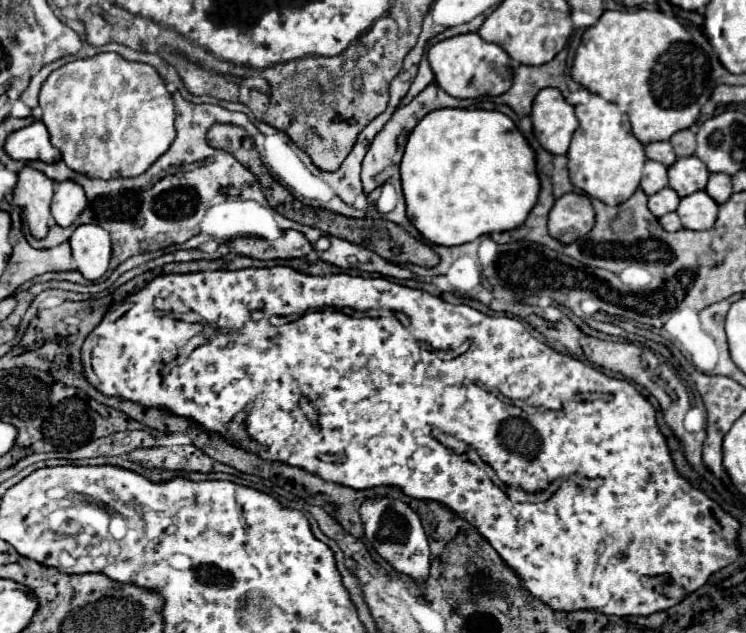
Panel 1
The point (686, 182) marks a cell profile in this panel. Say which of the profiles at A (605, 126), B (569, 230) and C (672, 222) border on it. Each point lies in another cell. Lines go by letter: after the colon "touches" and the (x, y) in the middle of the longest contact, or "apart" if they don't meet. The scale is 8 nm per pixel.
A: apart
B: apart
C: apart

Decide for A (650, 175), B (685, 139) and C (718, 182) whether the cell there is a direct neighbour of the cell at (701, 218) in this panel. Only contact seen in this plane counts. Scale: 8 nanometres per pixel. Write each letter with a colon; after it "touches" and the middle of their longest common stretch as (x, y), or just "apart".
A: apart
B: apart
C: touches (711, 197)

